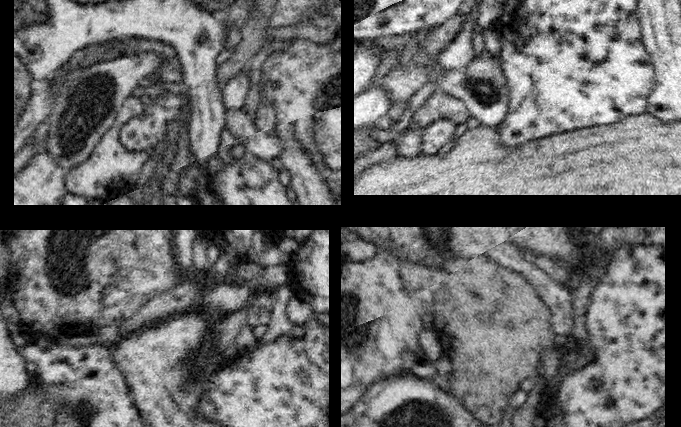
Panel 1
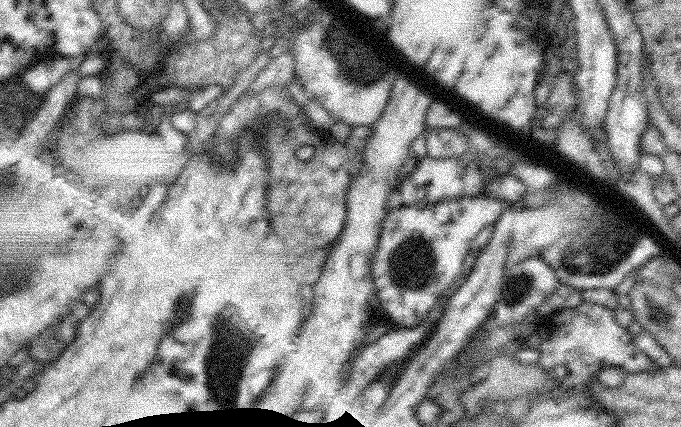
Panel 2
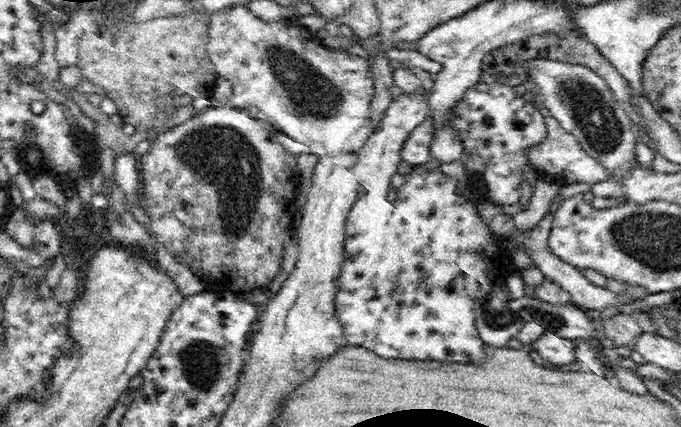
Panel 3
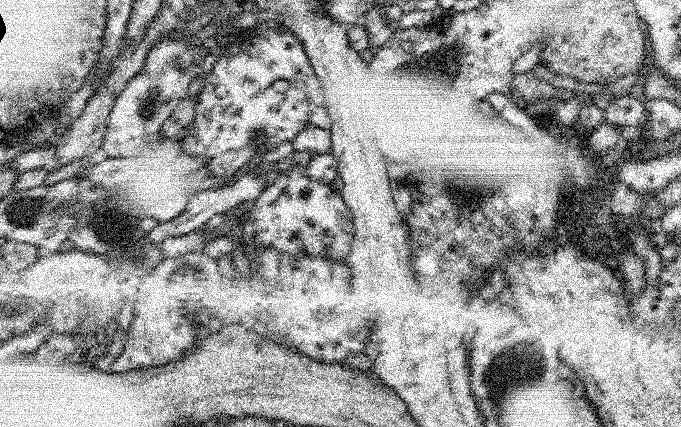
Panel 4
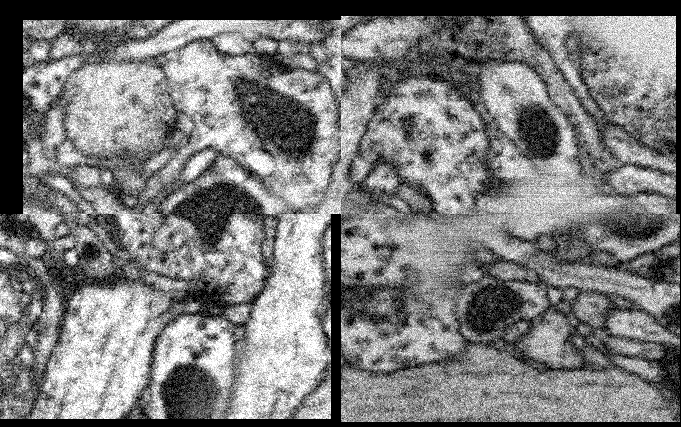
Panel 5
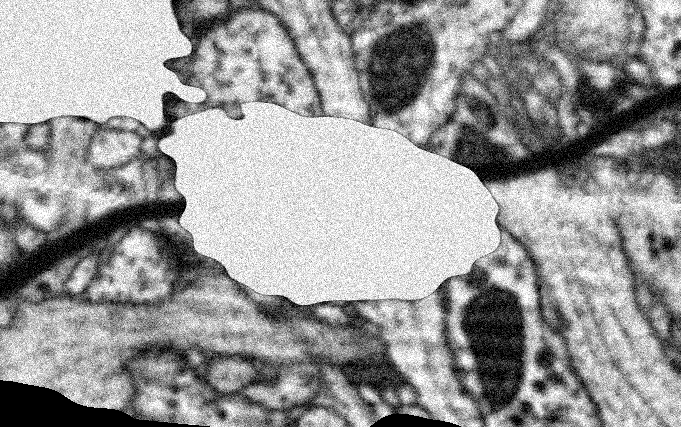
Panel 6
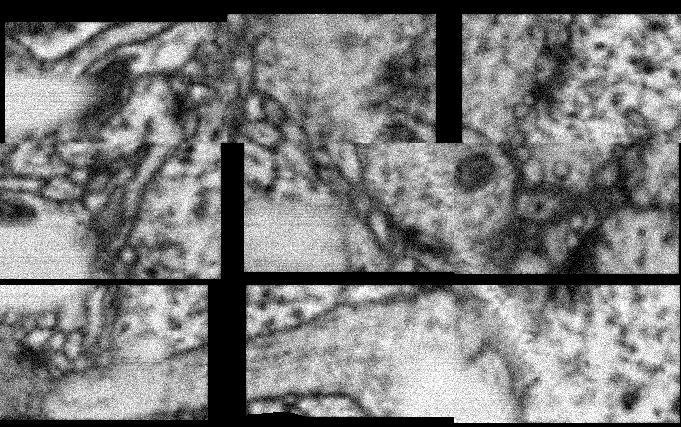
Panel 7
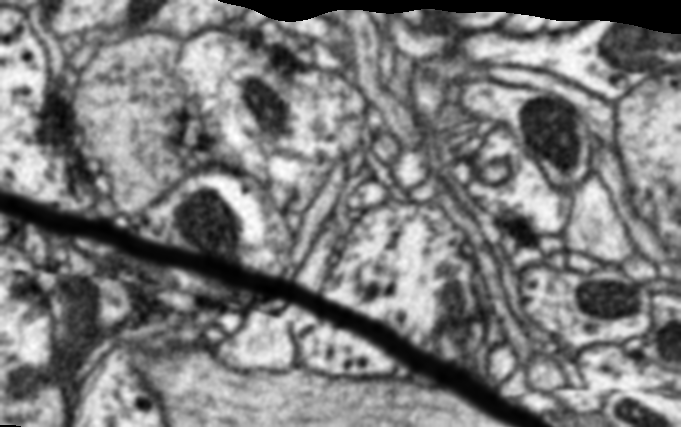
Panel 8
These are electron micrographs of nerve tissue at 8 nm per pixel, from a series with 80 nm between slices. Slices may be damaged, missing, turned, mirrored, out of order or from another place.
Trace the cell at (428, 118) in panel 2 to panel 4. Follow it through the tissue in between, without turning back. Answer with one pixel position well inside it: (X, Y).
(313, 139)

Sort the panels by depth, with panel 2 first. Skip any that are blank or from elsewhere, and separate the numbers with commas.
2, 6, 4, 5, 3, 1, 8, 7

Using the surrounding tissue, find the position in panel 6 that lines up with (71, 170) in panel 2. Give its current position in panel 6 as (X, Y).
(650, 142)

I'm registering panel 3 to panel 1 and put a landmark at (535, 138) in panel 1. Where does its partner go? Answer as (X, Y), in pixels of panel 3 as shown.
(459, 365)

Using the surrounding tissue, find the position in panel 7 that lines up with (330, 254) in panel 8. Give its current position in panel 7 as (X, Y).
(321, 166)

